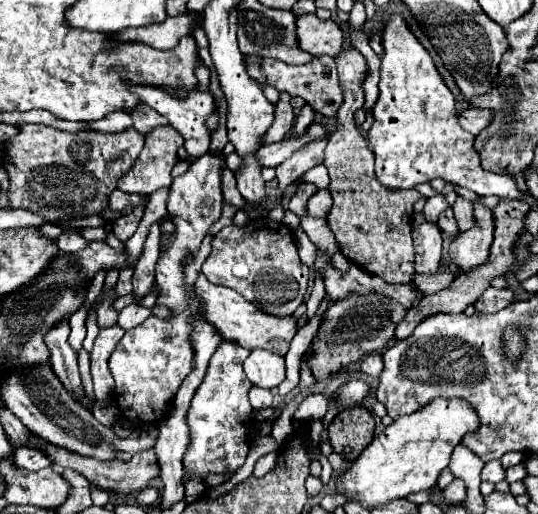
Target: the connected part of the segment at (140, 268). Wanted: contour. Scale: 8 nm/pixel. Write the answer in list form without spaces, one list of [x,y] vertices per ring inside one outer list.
[[[157,221],[149,229],[143,255],[141,255],[141,259],[139,259],[137,267],[135,267],[135,273],[133,273],[133,293],[139,299],[137,303],[141,303],[141,299],[153,287],[153,281],[155,281],[155,263],[159,259],[159,239],[161,239],[161,223]]]

